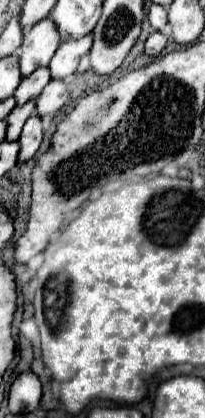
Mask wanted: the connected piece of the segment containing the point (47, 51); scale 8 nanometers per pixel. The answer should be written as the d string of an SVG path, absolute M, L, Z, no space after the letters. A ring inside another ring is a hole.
M43 19L35 23L31 31L23 35L23 45L19 47L21 75L27 77L35 69L49 65L59 43L61 43L61 35L51 19Z

